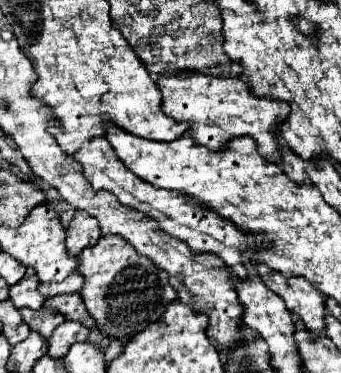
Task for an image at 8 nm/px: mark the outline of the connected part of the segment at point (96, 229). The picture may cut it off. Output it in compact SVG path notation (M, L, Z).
M78 210L68 226L68 234L66 234L66 248L68 254L78 256L84 248L90 246L90 242L98 242L100 238L100 226L98 220L90 214L86 214L84 210Z

